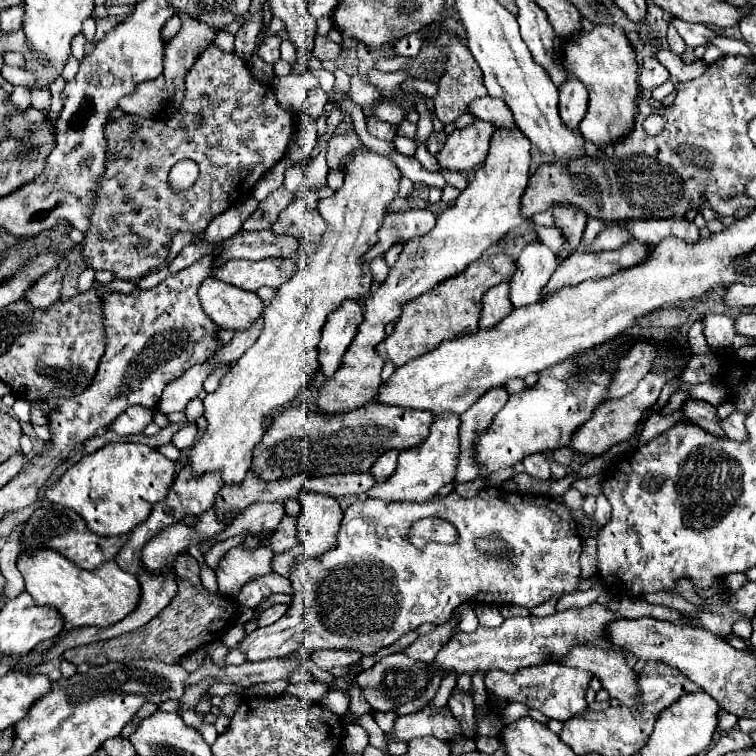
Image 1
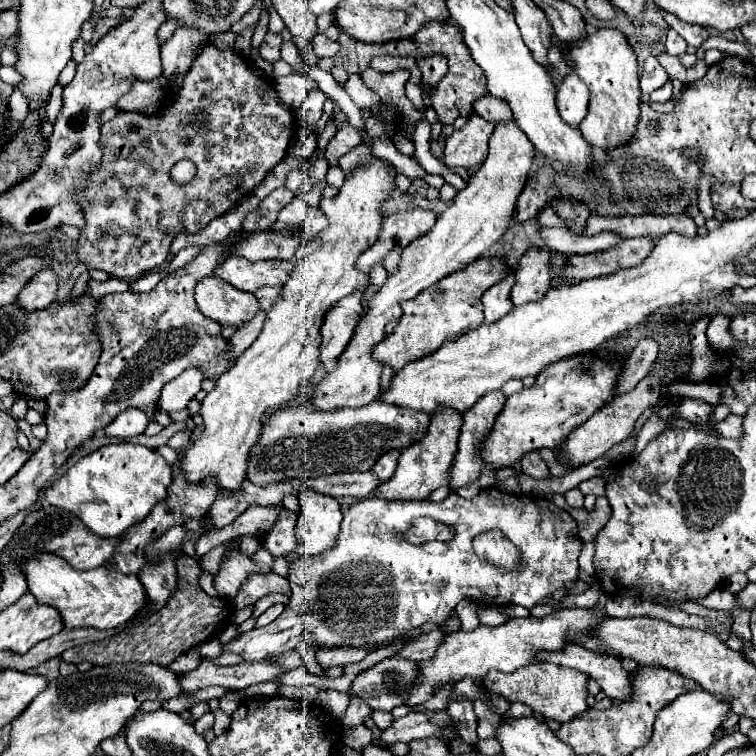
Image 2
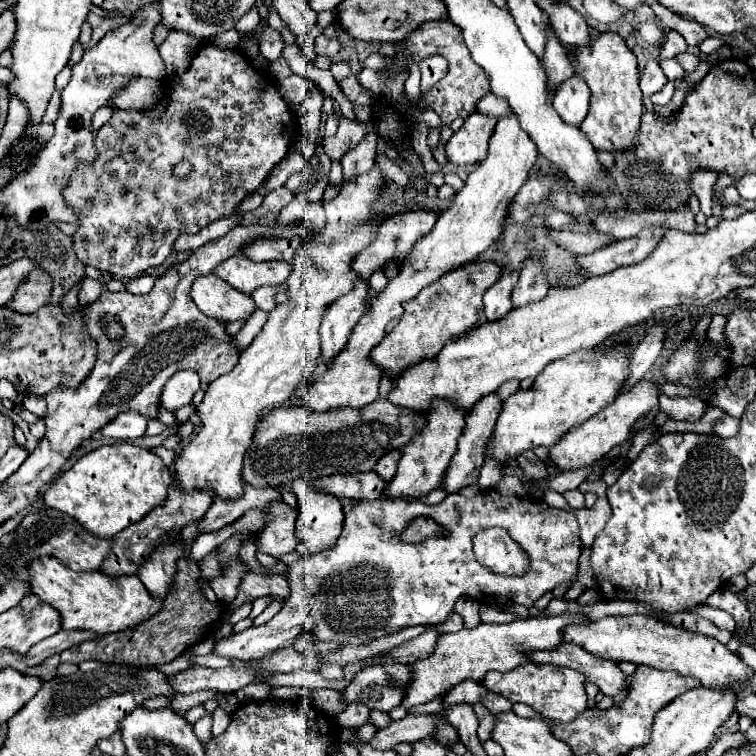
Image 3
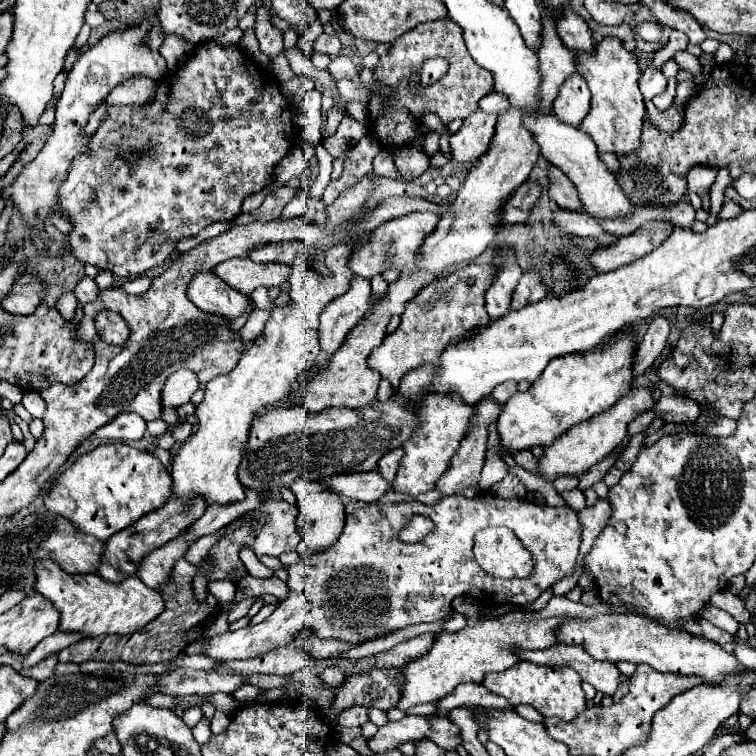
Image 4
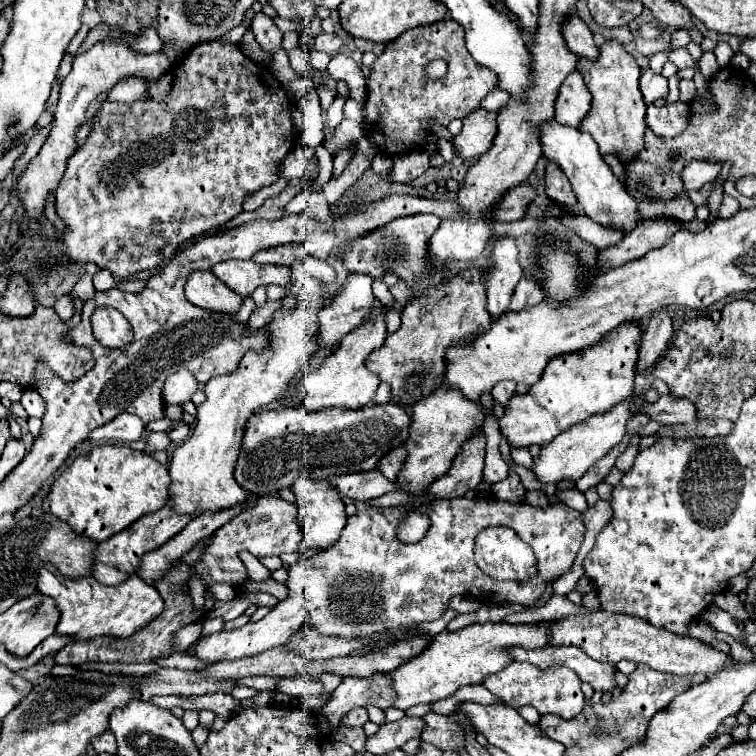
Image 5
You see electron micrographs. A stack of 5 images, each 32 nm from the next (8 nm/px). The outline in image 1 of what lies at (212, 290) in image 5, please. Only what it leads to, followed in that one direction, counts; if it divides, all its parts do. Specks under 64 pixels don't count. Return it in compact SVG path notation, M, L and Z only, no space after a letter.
M208 276L200 284L198 300L204 314L220 328L244 330L264 312L264 304L254 292L240 290L214 276Z

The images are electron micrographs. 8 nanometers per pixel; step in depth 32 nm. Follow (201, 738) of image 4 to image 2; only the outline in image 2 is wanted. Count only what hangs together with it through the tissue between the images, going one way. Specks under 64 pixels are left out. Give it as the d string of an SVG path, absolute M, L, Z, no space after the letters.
M208 711L195 722L194 727L196 732L204 737L206 731L213 726L213 723L214 715L212 712Z

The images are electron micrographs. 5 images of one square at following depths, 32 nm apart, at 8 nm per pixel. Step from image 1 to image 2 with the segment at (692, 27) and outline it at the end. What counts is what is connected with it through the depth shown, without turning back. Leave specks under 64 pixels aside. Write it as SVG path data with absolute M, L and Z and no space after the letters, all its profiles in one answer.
M656 6L656 10L662 14L664 22L666 22L670 28L674 28L674 30L686 40L688 46L698 48L698 46L710 36L708 28L704 28L704 26L700 26L700 24L688 24L688 22L684 22L684 20L680 20L678 16L672 16L670 12L660 10L660 6Z

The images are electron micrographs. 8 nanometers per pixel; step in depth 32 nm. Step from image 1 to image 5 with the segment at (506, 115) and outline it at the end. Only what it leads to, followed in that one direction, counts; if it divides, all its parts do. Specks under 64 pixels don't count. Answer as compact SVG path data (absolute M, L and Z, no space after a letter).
M494 88L494 90L480 102L480 106L484 106L486 110L494 110L494 112L498 112L500 108L506 106L508 100L510 100L508 92L504 92L504 90L500 90L500 88Z

